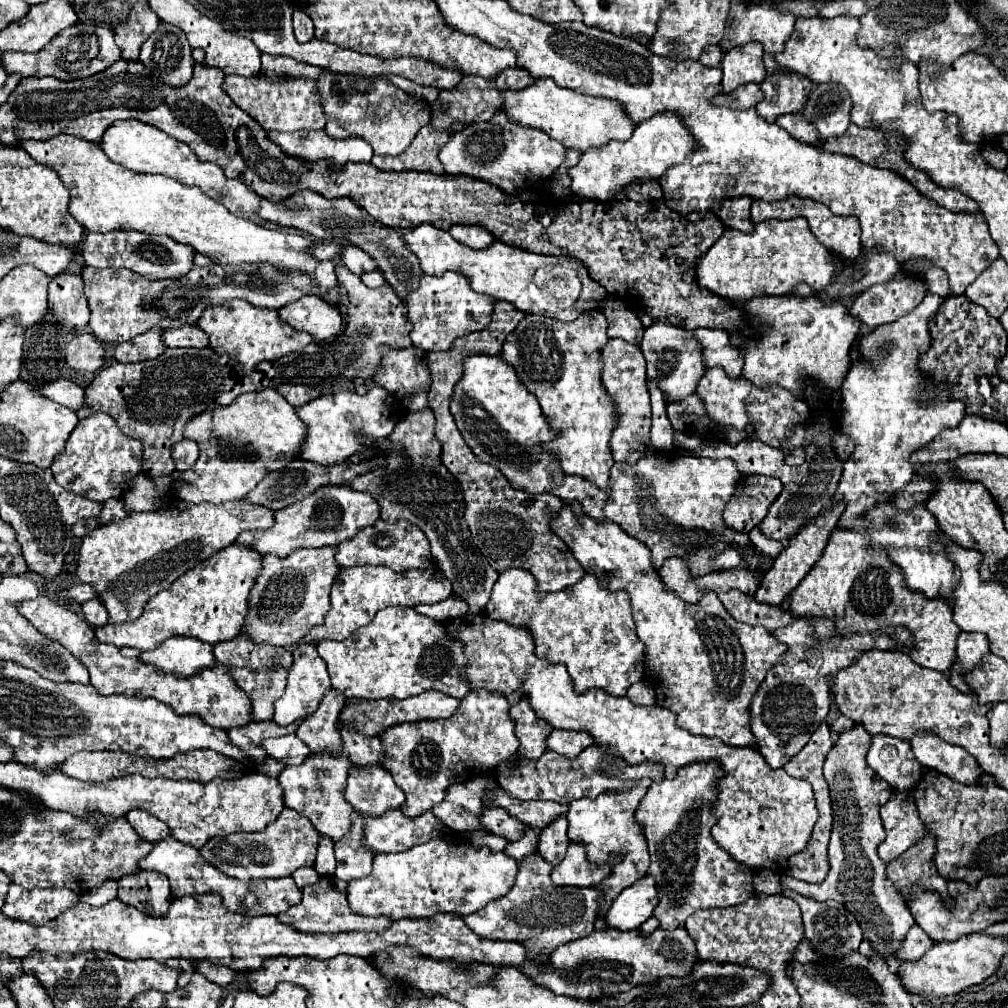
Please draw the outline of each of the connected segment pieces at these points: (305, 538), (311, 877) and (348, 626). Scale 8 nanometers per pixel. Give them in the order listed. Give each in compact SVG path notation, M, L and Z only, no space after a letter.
M323 487L313 495L297 501L281 511L277 511L277 523L265 531L245 531L239 535L237 543L255 549L259 555L287 557L303 547L335 547L345 539L357 535L363 527L373 525L379 519L377 501L367 495L353 491L349 487Z
M299 867L291 877L297 883L297 887L301 887L301 889L305 885L313 885L313 883L319 881L319 875L317 875L317 871L313 867Z
M383 565L341 569L331 589L331 611L327 613L325 623L319 627L313 627L299 643L287 645L285 651L295 651L295 647L303 643L317 645L323 639L335 639L335 641L347 639L353 631L367 625L375 617L375 613L381 611L383 607L391 607L391 605L415 607L419 603L439 603L439 601L445 601L449 595L451 595L451 583L443 575L443 571L439 571L437 565L431 565L427 569L407 569L399 573Z

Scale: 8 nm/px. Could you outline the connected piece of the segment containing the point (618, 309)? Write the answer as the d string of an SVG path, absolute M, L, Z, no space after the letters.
M605 297L599 303L599 309L607 317L609 323L609 337L621 337L625 341L631 341L635 345L641 343L643 337L643 325L639 323L639 317L625 307L625 303L617 297Z

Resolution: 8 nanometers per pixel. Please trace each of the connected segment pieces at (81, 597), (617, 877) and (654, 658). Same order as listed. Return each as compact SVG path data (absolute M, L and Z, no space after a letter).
M79 583L79 585L73 585L73 587L65 589L65 591L61 591L61 595L65 599L73 599L77 603L85 603L89 599L95 599L97 597L97 591L89 583Z
M639 779L635 787L627 789L627 791L609 791L599 795L597 799L589 799L583 797L579 801L571 801L569 803L569 811L567 811L567 821L569 821L569 839L575 843L585 843L587 845L587 859L591 863L605 863L609 853L613 851L621 851L625 853L625 859L613 867L609 879L605 879L599 887L605 891L605 897L599 905L599 917L603 917L603 913L609 909L611 901L619 895L619 891L623 887L629 887L631 883L635 883L637 879L641 879L647 871L647 843L643 839L643 831L641 825L635 823L635 809L639 805L639 801L643 799L643 795L647 793L651 785L651 779Z
M563 505L551 527L567 543L567 547L571 547L573 543L571 551L585 571L591 571L595 575L601 575L601 571L605 571L609 577L611 591L623 589L629 593L637 635L647 647L645 679L653 685L657 693L657 705L673 711L677 715L677 725L693 735L719 737L723 743L733 747L755 747L755 737L749 729L747 707L751 703L751 697L759 689L767 669L781 661L779 655L783 655L787 647L779 643L765 627L735 621L729 611L725 611L723 603L717 599L717 593L707 593L699 599L699 603L685 603L683 599L679 599L679 595L665 589L651 563L649 549L641 541L627 535L619 525L597 523L587 515L577 519L571 509Z

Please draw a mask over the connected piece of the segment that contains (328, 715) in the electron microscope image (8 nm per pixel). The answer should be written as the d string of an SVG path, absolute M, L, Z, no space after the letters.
M331 689L323 699L319 701L319 707L315 713L307 715L299 731L295 733L313 753L319 751L339 751L341 749L341 735L335 729L339 713L345 705L345 695L339 695L339 691Z

